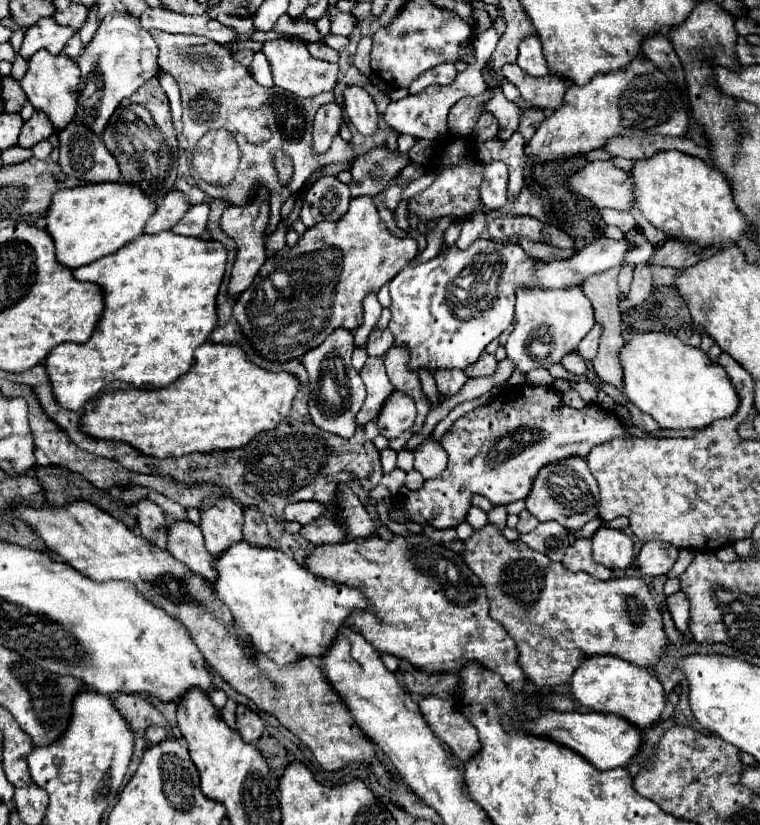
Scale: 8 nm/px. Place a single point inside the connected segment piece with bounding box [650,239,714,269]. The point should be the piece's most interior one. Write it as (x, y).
(674, 253)

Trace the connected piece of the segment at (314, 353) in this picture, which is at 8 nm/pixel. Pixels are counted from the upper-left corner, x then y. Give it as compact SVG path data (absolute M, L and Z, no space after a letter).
M336 329L320 347L310 349L302 357L302 365L308 371L308 381L310 381L310 399L308 399L308 413L318 425L318 429L334 433L338 437L350 439L356 431L356 415L362 407L362 401L366 399L366 387L354 371L350 359L354 351L354 341L352 333L346 329Z

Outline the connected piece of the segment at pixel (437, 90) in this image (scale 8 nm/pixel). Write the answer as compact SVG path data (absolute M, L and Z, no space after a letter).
M488 29L484 33L478 33L476 37L476 55L474 55L474 61L468 63L466 71L464 73L458 73L456 75L456 81L452 85L430 85L426 87L422 93L416 93L416 95L408 95L400 101L390 101L390 105L386 107L384 111L384 121L398 133L406 133L406 135L412 135L416 139L436 139L440 135L446 135L448 133L448 127L446 127L446 121L448 121L448 111L450 107L462 99L462 97L468 97L472 93L474 95L480 95L488 89L488 85L484 83L482 79L482 69L484 65L488 63L488 59L492 57L494 49L496 49L496 43L498 43L498 33L494 29Z

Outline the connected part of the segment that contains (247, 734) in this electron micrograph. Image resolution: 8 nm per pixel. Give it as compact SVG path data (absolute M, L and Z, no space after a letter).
M238 705L238 711L236 711L236 729L238 729L238 733L242 735L242 739L246 743L258 741L262 737L262 733L264 733L264 727L266 727L264 721L254 711L250 711L244 705Z

